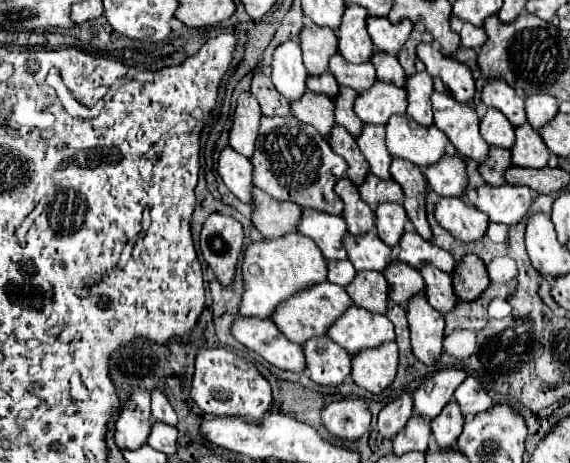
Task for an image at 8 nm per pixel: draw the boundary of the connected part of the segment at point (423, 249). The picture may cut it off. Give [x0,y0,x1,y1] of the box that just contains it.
[399,232,455,274]

